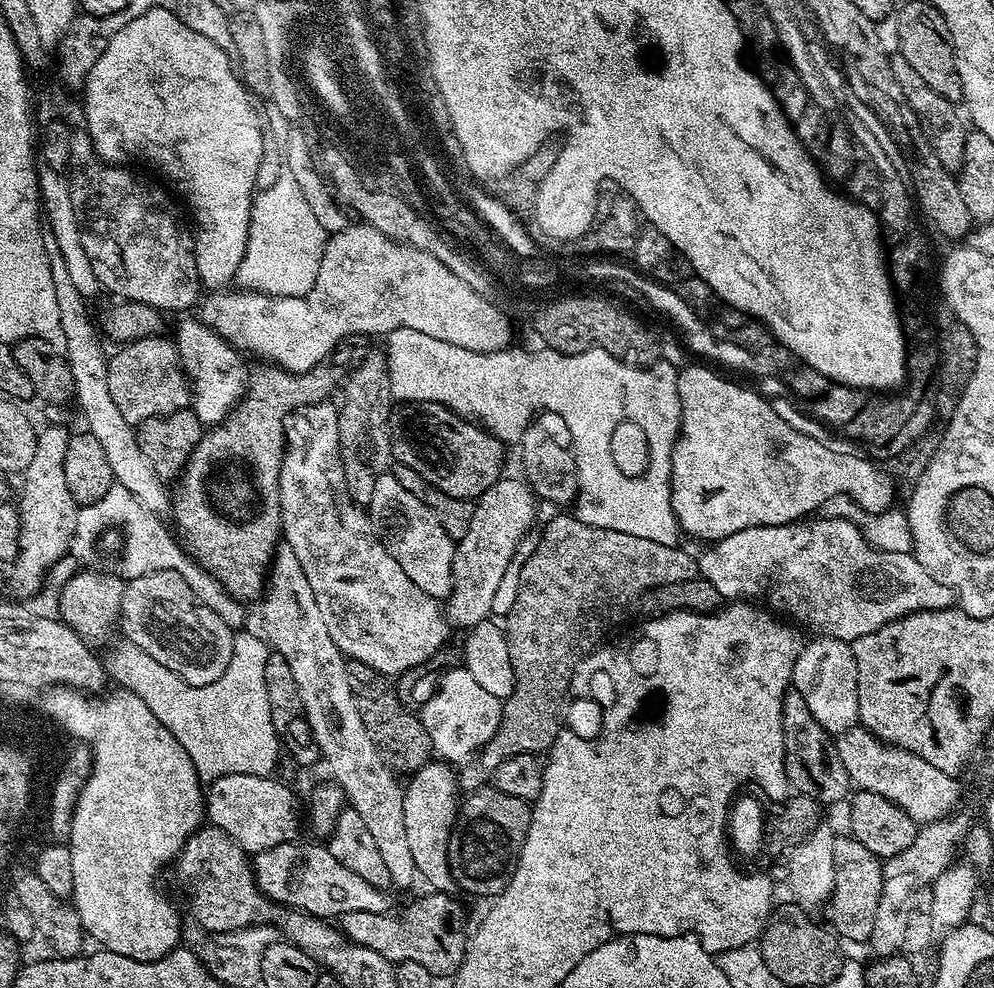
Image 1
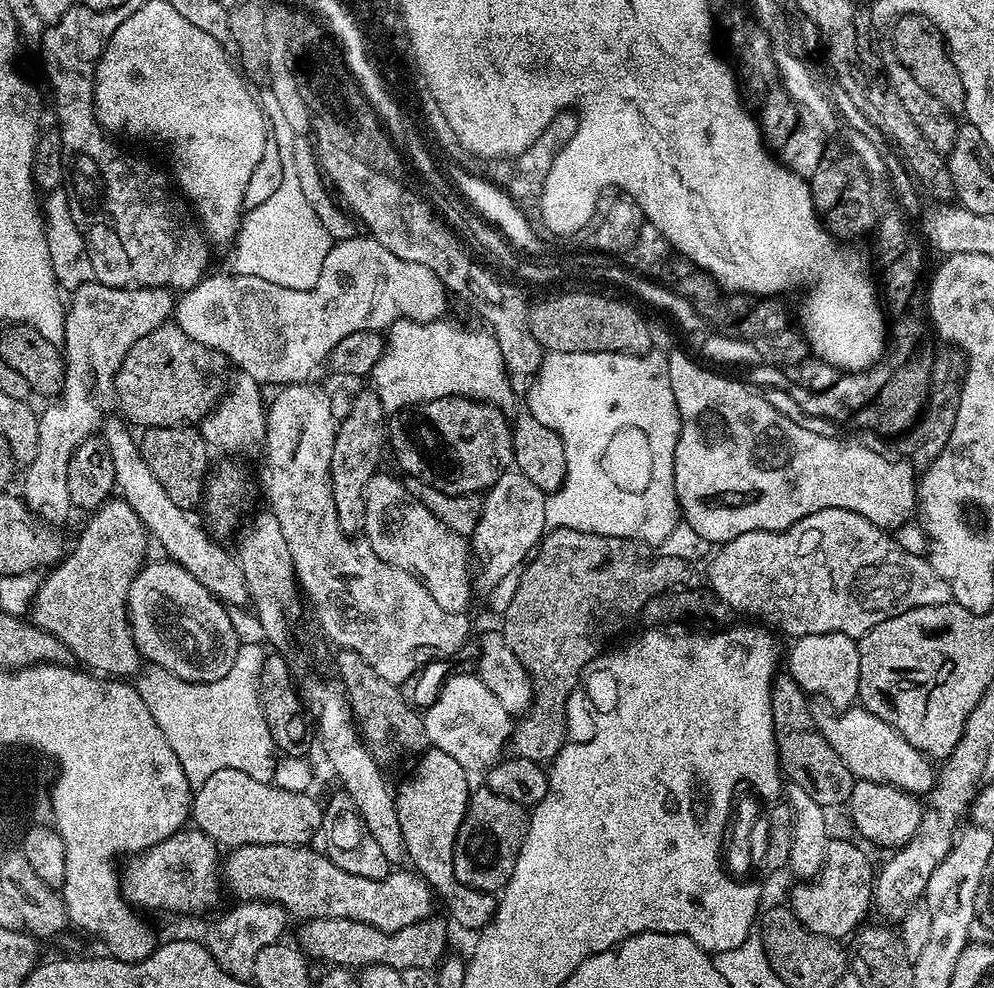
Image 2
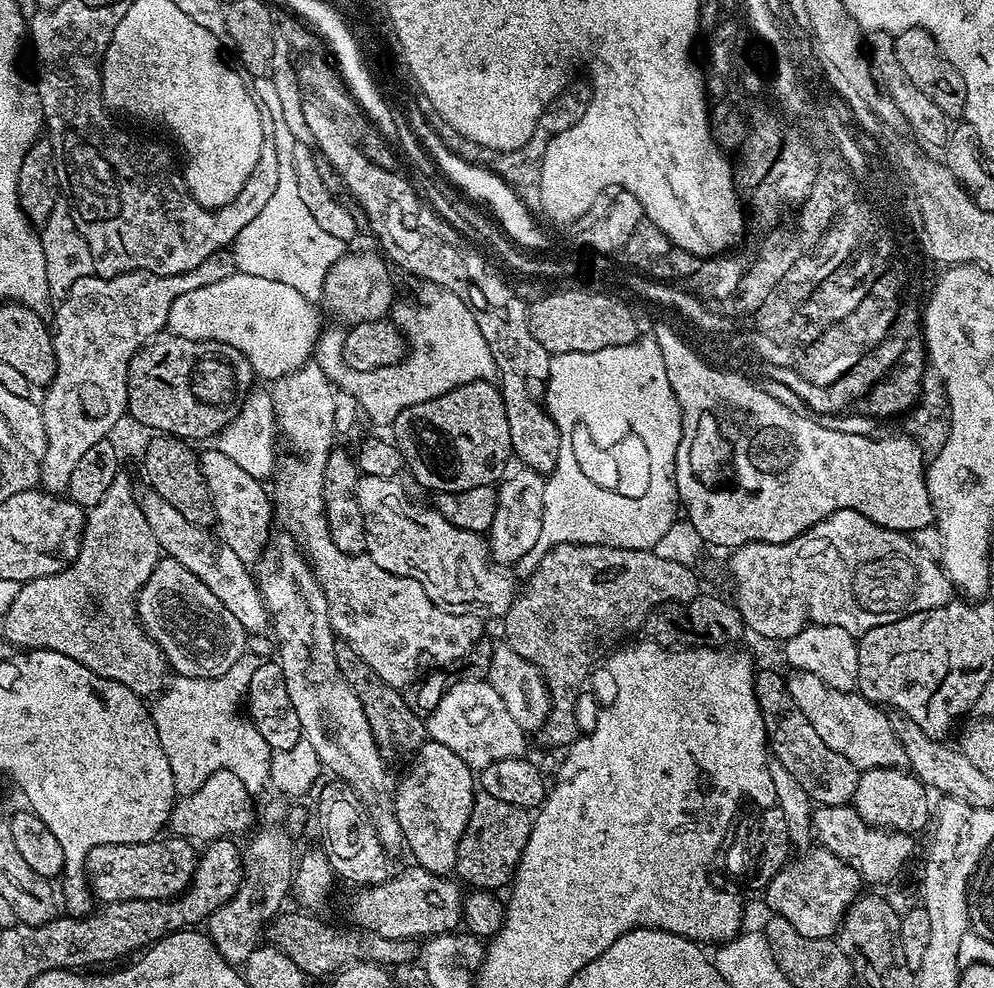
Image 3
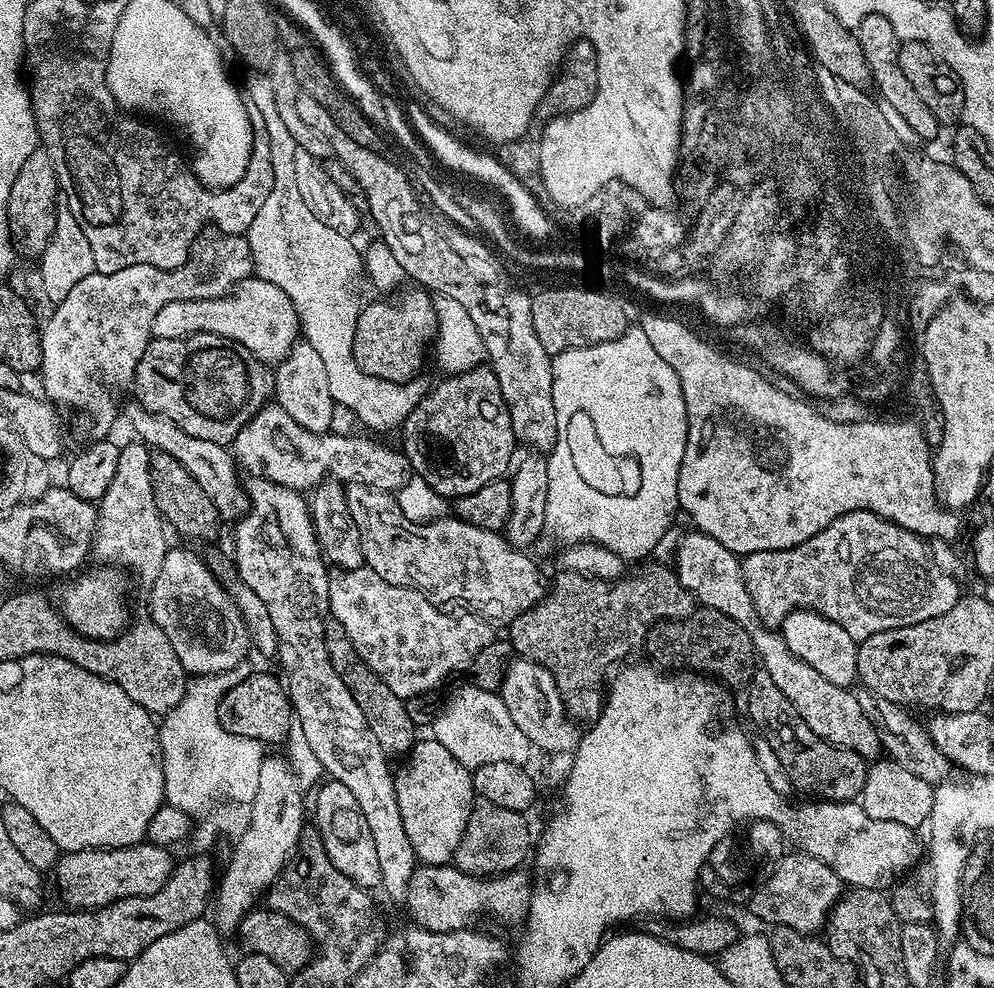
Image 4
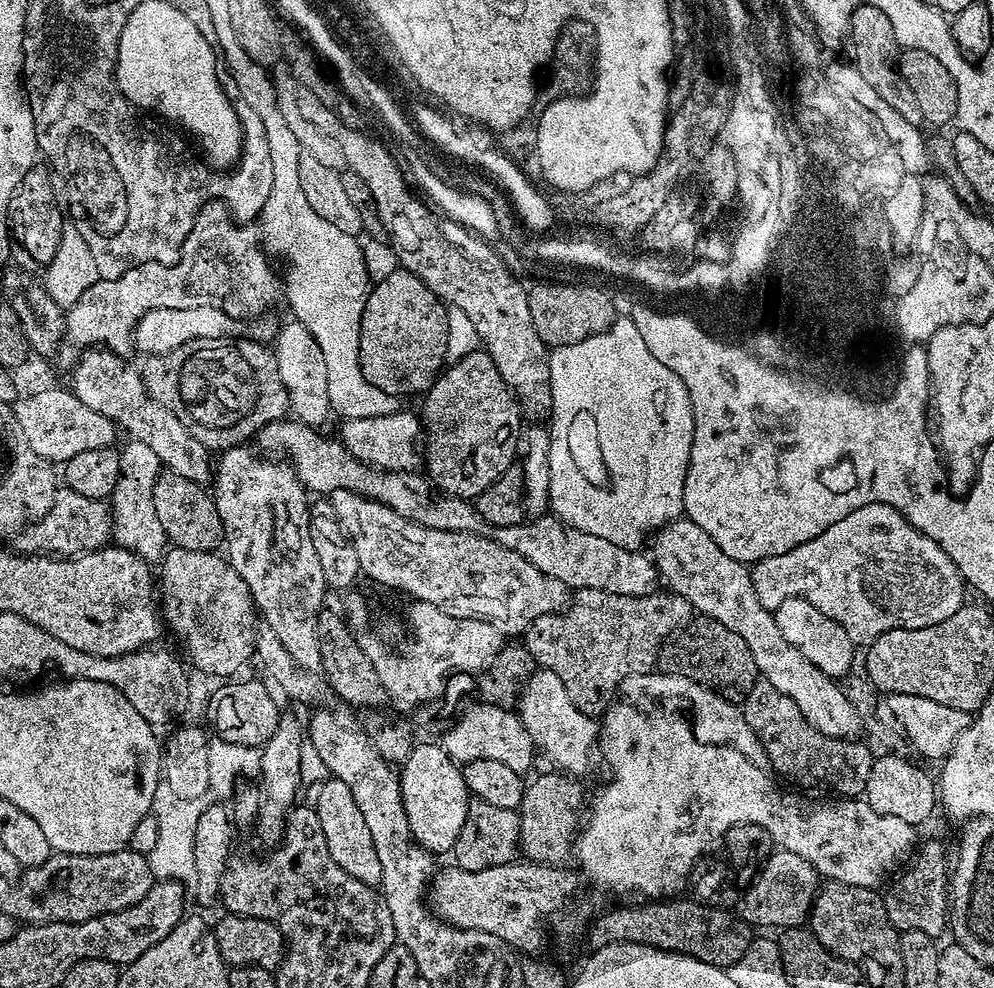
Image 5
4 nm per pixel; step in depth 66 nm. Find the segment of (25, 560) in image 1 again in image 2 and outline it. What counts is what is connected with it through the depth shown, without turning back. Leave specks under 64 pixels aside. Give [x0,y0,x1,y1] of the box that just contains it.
[22,282,174,526]

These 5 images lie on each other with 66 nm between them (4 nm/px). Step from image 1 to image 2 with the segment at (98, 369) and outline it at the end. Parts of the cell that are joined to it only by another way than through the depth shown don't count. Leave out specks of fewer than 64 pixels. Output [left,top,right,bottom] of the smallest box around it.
[102,419,249,607]

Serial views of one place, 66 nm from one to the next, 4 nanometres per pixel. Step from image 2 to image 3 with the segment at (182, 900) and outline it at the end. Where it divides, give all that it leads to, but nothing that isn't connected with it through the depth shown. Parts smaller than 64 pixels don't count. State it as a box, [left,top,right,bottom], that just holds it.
[86,838,198,904]

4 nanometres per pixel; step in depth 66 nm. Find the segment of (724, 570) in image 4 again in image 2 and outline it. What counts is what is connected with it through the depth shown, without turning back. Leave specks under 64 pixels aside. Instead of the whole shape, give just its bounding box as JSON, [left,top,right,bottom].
[815,706,938,794]

